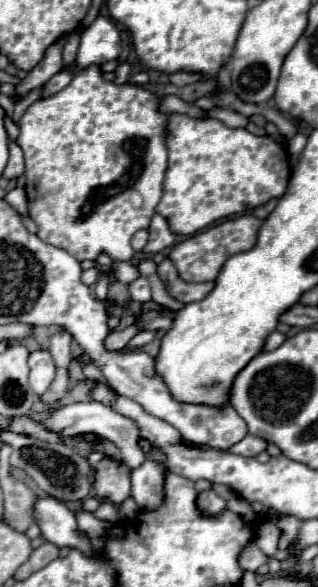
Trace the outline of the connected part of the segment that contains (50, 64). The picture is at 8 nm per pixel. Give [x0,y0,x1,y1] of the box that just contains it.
[16,35,68,97]

